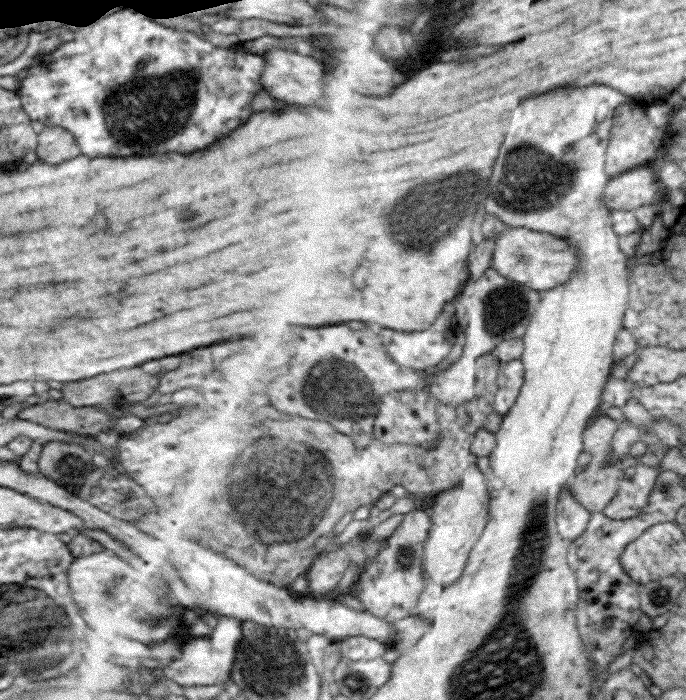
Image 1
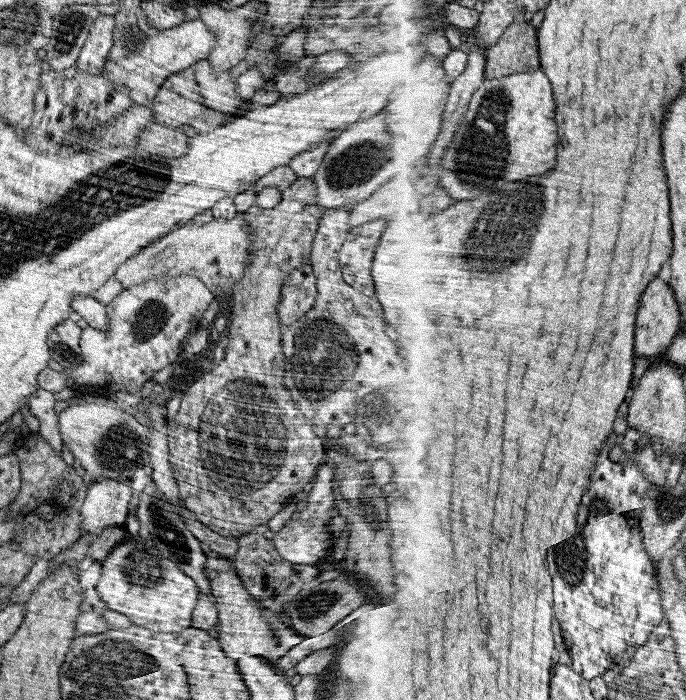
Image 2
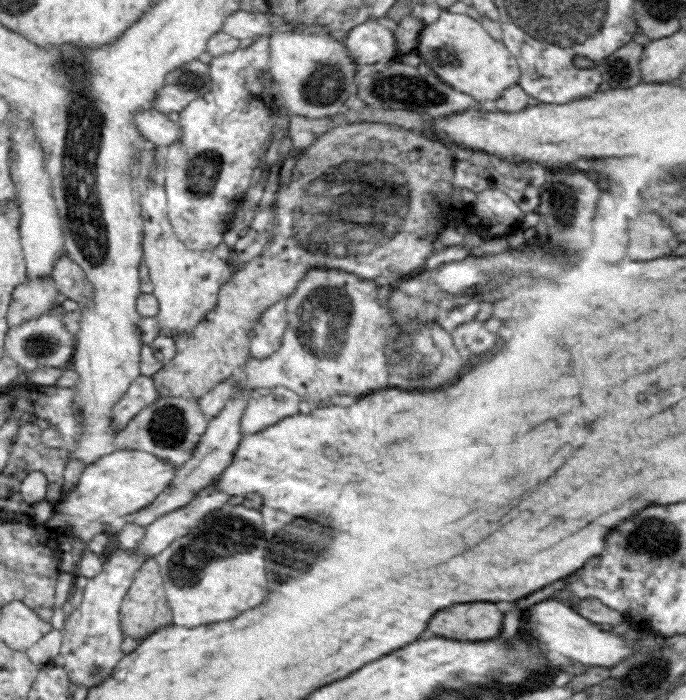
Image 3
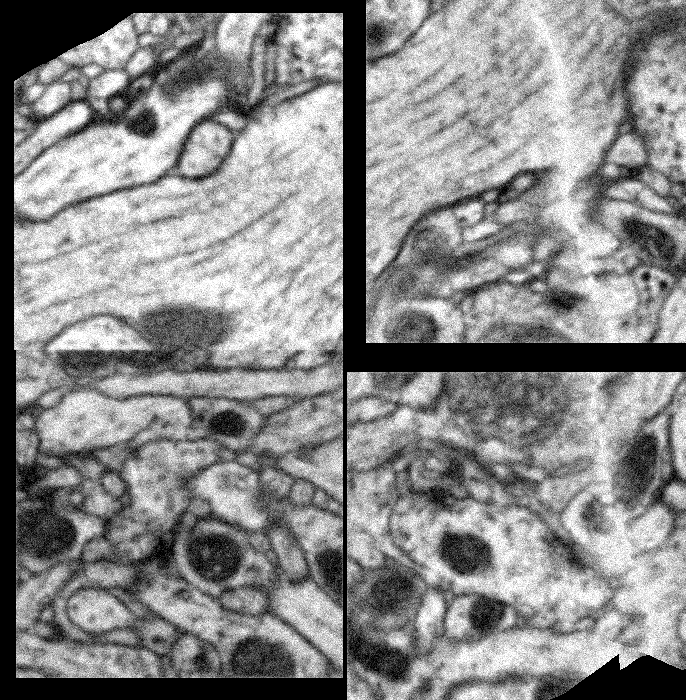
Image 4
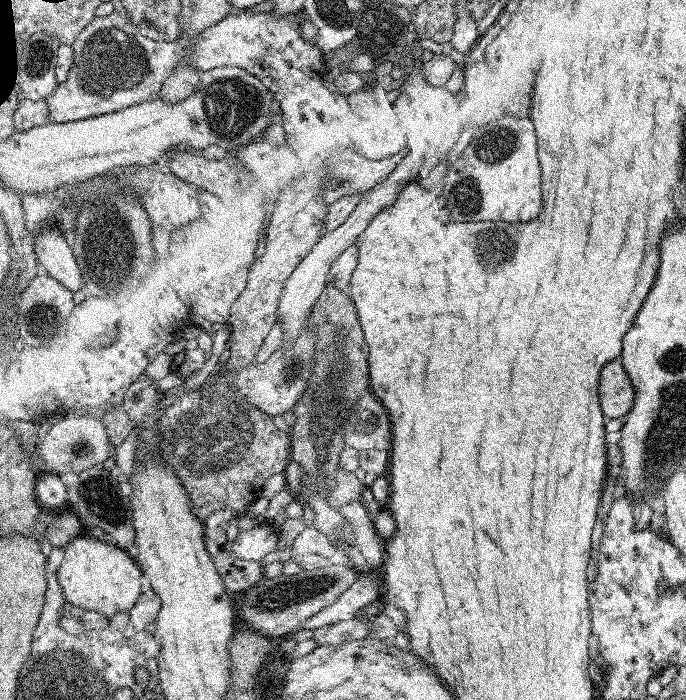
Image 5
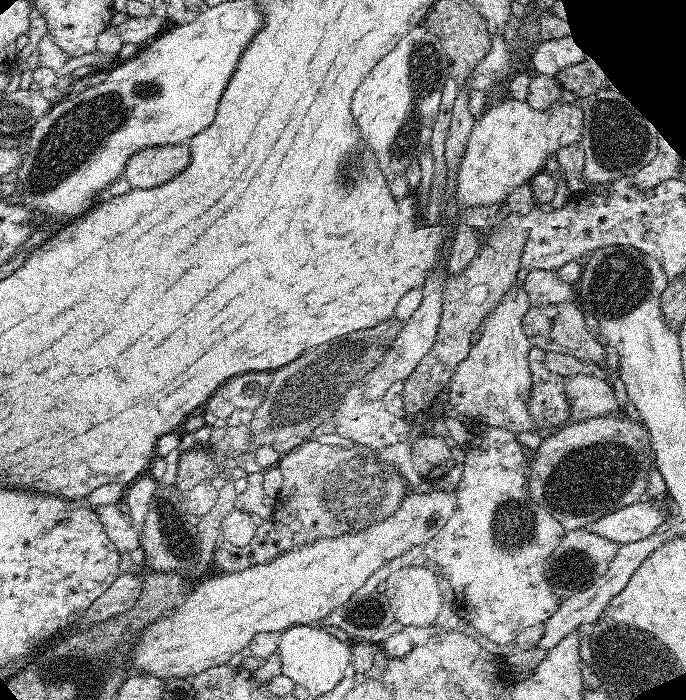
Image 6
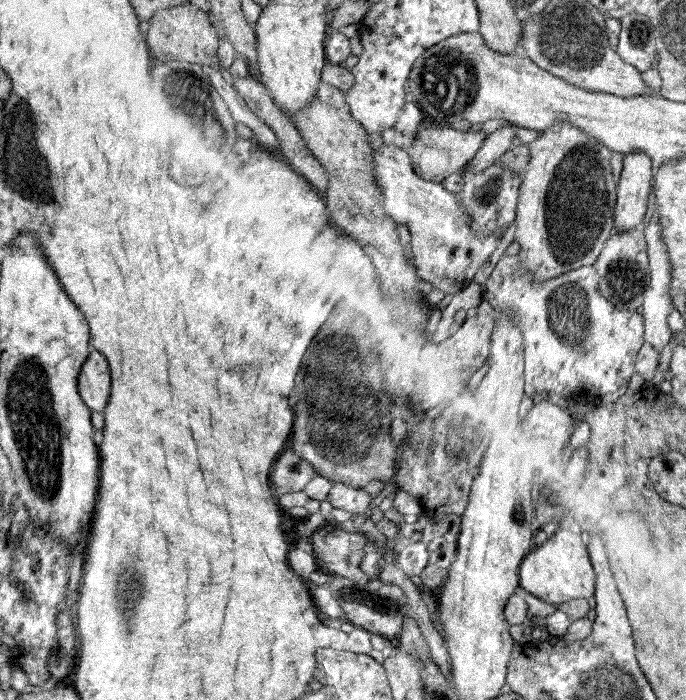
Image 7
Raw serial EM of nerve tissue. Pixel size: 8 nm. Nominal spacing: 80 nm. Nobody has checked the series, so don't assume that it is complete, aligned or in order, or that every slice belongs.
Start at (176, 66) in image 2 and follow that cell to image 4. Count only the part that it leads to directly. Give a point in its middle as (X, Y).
(264, 658)

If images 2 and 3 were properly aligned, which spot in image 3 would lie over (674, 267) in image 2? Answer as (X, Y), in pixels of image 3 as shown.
(420, 649)

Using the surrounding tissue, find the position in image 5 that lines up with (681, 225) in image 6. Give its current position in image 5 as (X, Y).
(245, 25)

